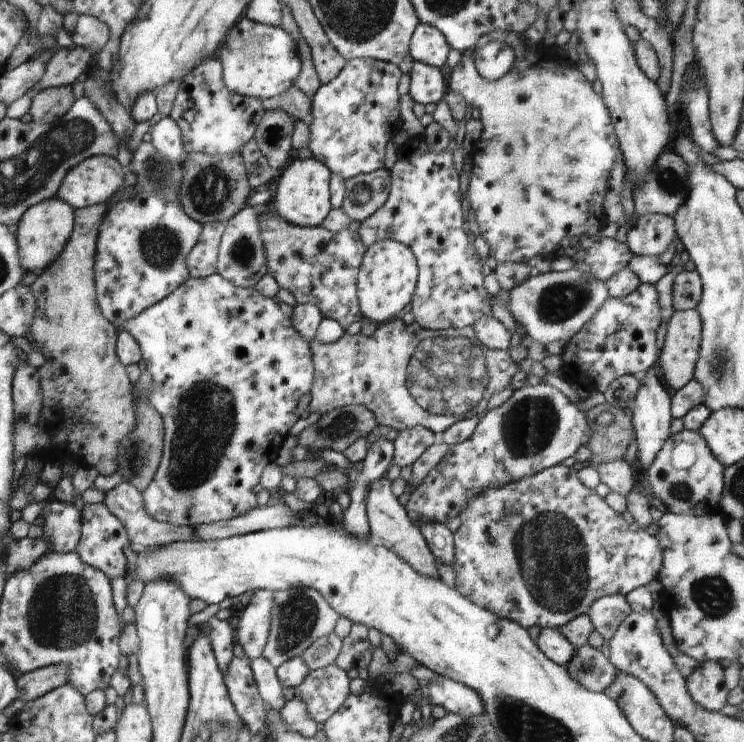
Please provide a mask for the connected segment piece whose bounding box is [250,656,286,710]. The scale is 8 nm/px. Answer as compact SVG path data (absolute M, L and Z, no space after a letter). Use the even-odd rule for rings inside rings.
M262 656L250 661L252 676L256 681L256 688L267 708L280 710L286 700L282 696L283 686L278 680L274 666Z

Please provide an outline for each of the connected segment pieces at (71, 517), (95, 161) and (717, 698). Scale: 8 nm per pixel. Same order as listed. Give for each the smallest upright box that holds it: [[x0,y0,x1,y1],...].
[[42,497,83,553],[59,155,124,209],[688,661,728,713]]

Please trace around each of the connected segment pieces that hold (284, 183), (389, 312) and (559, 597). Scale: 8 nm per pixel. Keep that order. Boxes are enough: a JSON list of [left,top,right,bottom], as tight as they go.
[[270,156,331,227],[358,239,418,325],[453,464,663,630]]

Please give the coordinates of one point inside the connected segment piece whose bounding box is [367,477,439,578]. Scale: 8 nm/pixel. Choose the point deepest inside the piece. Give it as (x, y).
(388, 521)

